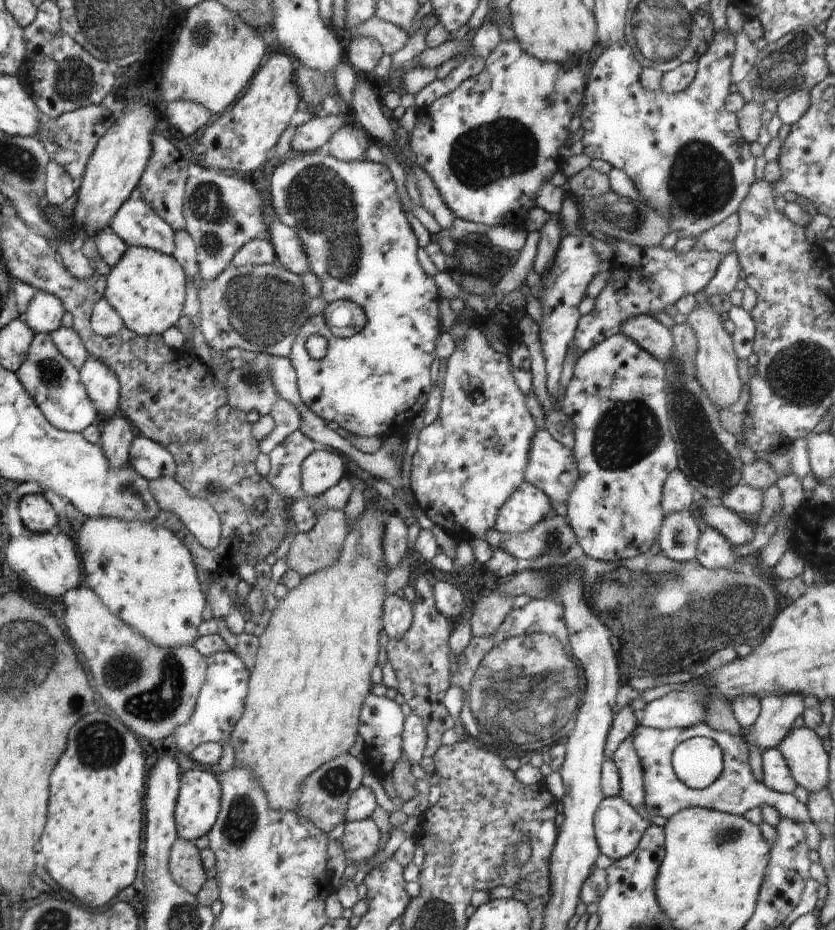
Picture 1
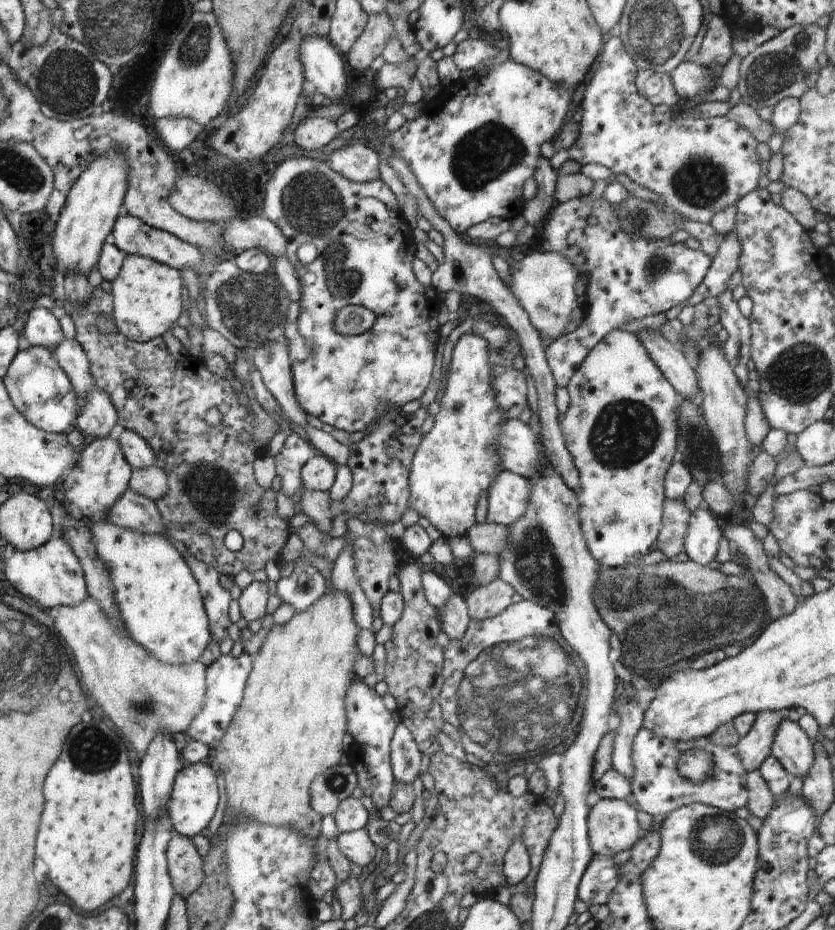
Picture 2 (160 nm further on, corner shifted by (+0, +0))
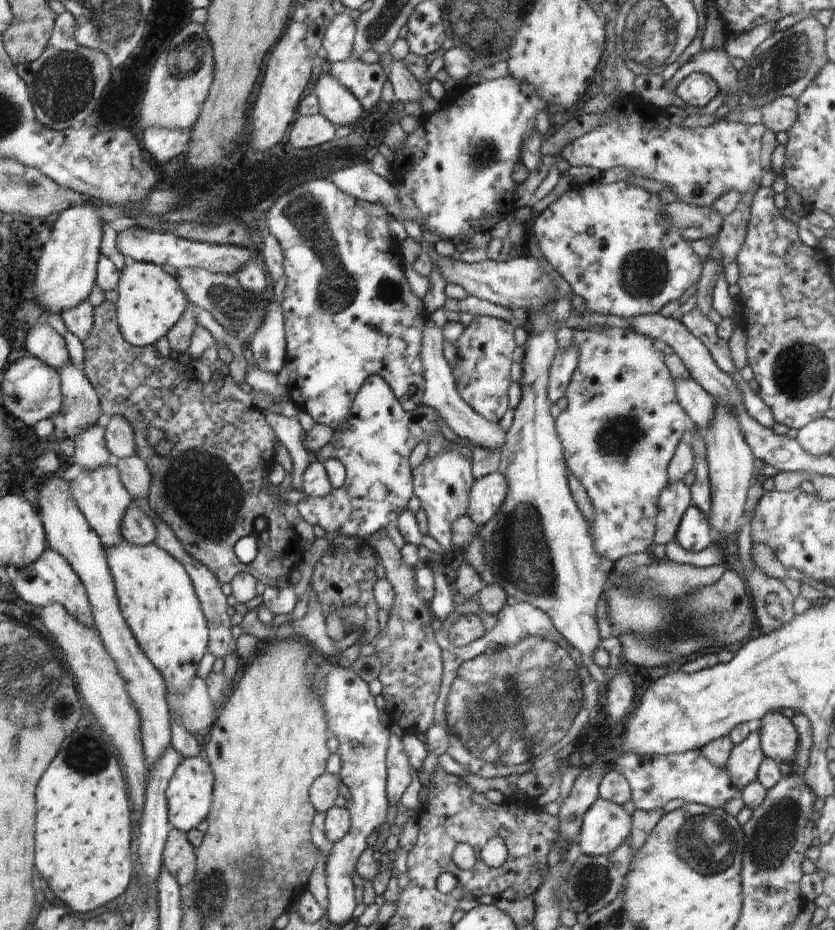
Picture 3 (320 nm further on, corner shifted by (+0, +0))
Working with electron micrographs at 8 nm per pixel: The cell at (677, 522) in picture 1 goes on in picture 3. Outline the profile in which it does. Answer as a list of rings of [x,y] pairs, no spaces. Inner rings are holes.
[[[670,481],[660,493],[658,502],[654,545],[668,544],[675,540],[675,534],[684,511],[692,505],[691,490],[684,481]]]

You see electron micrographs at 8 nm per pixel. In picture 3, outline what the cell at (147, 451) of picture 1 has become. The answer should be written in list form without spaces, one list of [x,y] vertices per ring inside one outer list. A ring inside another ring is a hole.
[[[122,416],[108,418],[106,425],[106,447],[114,460],[136,455],[136,440],[132,426]]]

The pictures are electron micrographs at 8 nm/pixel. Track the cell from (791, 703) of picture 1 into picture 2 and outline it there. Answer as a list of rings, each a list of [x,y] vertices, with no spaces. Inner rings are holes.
[[[766,710],[756,714],[752,729],[736,744],[738,756],[747,772],[759,770],[764,760],[771,756],[776,730],[780,728],[782,720],[786,720],[783,718],[788,714],[790,714],[788,710],[782,712]]]

